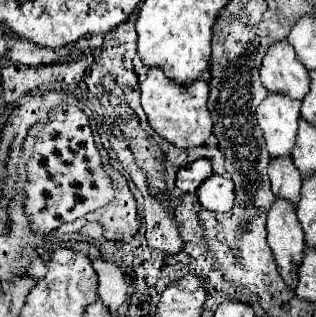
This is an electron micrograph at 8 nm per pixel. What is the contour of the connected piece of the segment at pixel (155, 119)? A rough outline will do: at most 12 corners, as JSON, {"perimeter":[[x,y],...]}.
{"perimeter":[[159,67],[141,83],[149,125],[197,147],[213,123],[207,81],[177,85]]}

